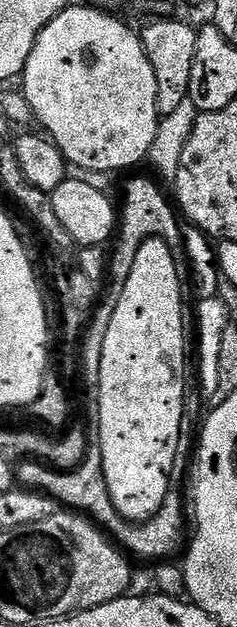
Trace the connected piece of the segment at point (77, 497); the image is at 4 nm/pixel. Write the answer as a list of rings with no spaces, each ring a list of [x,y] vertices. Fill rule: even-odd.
[[[97,443],[87,446],[87,456],[79,466],[70,471],[60,471],[43,463],[23,463],[17,469],[17,481],[20,486],[32,491],[42,491],[48,497],[71,511],[86,515],[100,530],[110,531],[116,528],[117,514],[105,483],[105,471],[101,459],[101,447]]]

